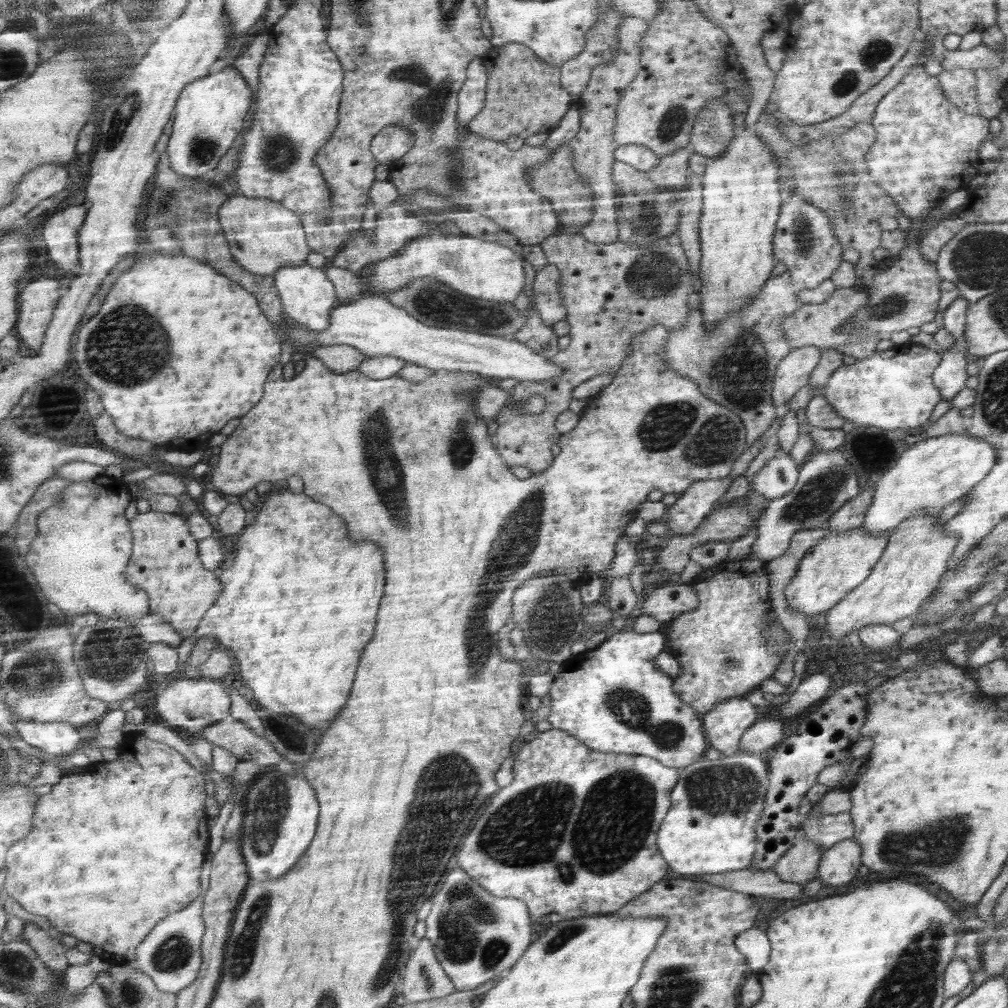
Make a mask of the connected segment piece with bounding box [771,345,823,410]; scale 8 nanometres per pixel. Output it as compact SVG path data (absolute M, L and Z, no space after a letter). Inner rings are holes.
M806 345L792 349L779 363L771 393L772 402L777 409L781 410L784 404L788 404L794 394L809 382L822 356L823 352L820 347Z

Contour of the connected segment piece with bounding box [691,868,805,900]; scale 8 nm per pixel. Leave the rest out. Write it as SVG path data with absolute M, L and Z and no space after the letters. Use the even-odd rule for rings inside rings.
M750 868L723 872L718 875L692 876L692 880L702 880L707 884L744 892L751 895L773 896L783 899L795 899L805 896L804 885L783 882L773 870L752 871Z

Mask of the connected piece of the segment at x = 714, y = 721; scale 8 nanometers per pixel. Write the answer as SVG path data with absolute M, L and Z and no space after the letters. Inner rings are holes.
M740 697L718 702L708 710L703 716L703 723L712 748L725 757L740 754L740 737L758 720L756 707Z

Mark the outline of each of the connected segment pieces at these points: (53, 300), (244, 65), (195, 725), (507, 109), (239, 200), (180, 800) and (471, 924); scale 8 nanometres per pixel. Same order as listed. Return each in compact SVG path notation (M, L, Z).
M56 278L32 281L20 296L20 320L17 330L27 346L40 350L47 340L56 310L64 298L62 284Z
M266 34L255 35L252 44L248 49L240 54L235 60L235 67L247 80L248 87L258 89L260 84L259 66L266 58L268 47L270 46L269 36Z
M188 676L159 692L156 707L161 718L169 726L183 727L201 733L232 714L232 696L218 679Z
M518 42L492 47L482 59L488 72L486 102L467 125L472 133L504 142L516 135L526 139L556 131L568 107L574 103L571 94L563 88L561 67L540 61L532 48Z
M232 194L231 200L220 210L220 222L236 260L249 272L259 275L274 275L285 267L303 266L312 249L308 247L300 215L292 209L267 199L245 198Z
M139 732L128 734L124 738L122 745L118 748L118 751L121 753L120 758L113 761L102 761L102 765L98 768L97 772L83 772L78 773L78 775L65 776L58 784L54 785L54 790L52 790L51 793L40 797L40 801L38 801L38 806L36 807L36 815L34 815L34 827L32 827L32 834L22 838L22 840L14 844L14 846L12 846L10 849L9 854L7 855L8 872L5 876L6 883L4 889L6 894L16 899L17 902L19 902L23 907L26 906L25 910L33 914L47 917L51 922L51 926L54 926L63 934L73 935L78 938L78 940L83 940L85 942L91 943L95 949L94 952L99 954L104 960L110 962L110 964L113 966L126 965L127 963L136 963L140 944L142 944L144 940L146 940L148 936L151 935L151 932L159 926L159 923L162 923L164 919L168 918L168 916L175 915L176 913L182 912L182 910L190 907L191 904L200 897L202 886L204 886L204 884L202 884L202 868L204 868L206 860L210 859L210 842L212 842L212 838L210 837L211 826L208 824L210 813L207 809L208 802L206 802L206 799L210 797L211 782L205 771L200 772L200 770L197 770L194 766L192 766L192 764L188 763L186 758L184 758L184 754L182 754L182 752L178 752L176 748L172 748L172 746L168 746L168 744L164 744L164 742L158 742L149 739Z
M455 868L444 878L444 885L436 896L432 896L431 910L425 918L425 937L432 943L434 954L456 990L474 990L498 976L502 977L504 970L510 970L528 948L530 936L530 915L527 904L518 898L500 898L492 896L479 885L466 871Z

